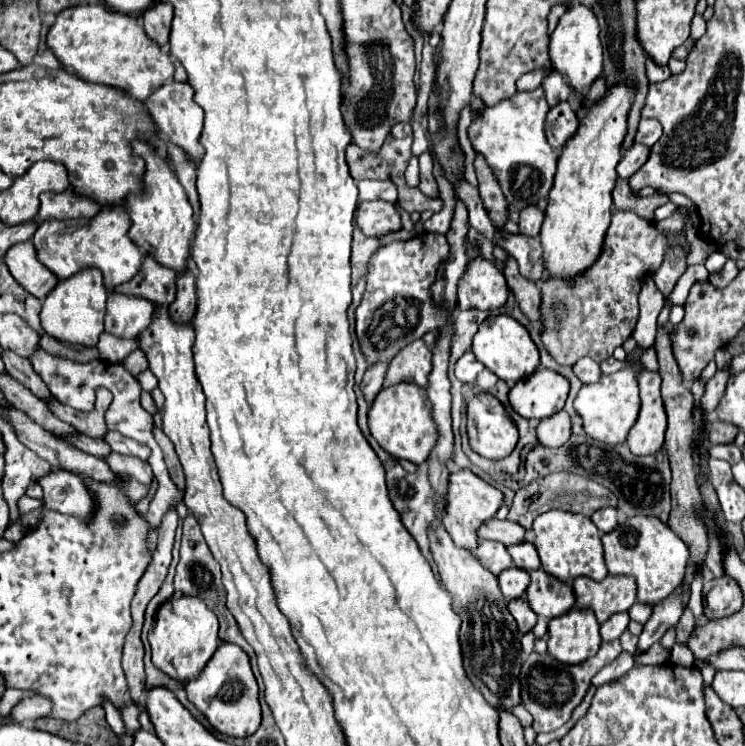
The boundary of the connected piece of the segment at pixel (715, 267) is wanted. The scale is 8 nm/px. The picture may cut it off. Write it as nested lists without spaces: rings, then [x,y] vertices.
[[[712,252],[712,254],[706,258],[706,268],[708,268],[710,274],[715,273],[718,272],[718,270],[722,270],[724,262],[726,262],[726,256],[724,256],[722,252]]]

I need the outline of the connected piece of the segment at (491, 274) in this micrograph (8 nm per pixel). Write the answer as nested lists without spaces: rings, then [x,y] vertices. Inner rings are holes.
[[[476,258],[470,260],[458,284],[458,308],[468,310],[496,310],[506,304],[508,286],[504,274],[494,262]]]

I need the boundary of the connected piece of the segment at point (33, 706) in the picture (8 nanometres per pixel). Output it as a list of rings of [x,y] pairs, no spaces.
[[[34,696],[32,700],[22,698],[10,712],[10,718],[18,724],[22,724],[24,720],[36,720],[40,716],[48,716],[50,714],[50,700],[42,698],[42,696]]]

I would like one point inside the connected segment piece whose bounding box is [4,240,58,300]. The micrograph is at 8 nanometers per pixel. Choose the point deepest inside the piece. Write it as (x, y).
(21, 260)

